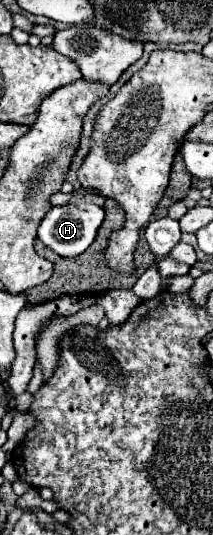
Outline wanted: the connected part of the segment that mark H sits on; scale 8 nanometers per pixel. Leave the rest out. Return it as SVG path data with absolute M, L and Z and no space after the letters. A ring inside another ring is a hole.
M82 201L80 203L66 203L62 207L52 207L46 213L46 219L42 219L42 223L38 227L38 239L46 247L56 251L60 257L76 257L84 249L90 247L102 221L104 221L104 209L102 207L98 207L94 203L82 203Z

